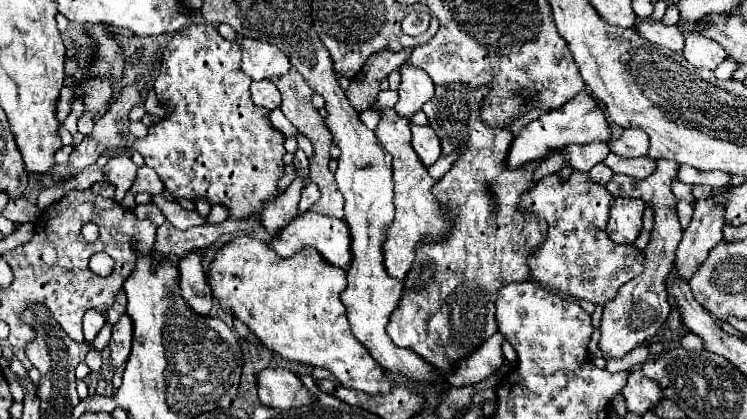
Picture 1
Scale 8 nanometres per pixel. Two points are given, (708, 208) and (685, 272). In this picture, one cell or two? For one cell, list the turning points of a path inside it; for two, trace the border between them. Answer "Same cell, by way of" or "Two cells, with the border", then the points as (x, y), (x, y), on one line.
Same cell, by way of (695, 249)

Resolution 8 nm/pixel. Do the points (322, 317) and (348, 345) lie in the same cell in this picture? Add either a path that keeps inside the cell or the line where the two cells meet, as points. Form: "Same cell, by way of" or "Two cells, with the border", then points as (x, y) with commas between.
Same cell, by way of (332, 330)

